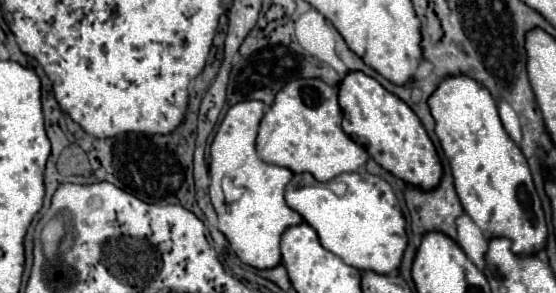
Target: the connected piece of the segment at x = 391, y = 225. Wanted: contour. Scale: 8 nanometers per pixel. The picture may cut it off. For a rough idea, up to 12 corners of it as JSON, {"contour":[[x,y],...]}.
{"contour":[[310,173],[286,203],[344,263],[390,273],[406,249],[392,187],[342,173],[336,197]]}

